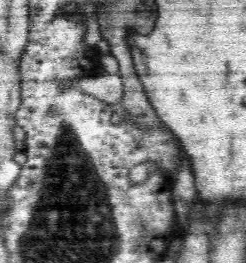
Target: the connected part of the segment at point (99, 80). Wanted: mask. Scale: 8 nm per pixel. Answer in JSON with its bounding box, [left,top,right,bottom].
[76,72,124,103]

